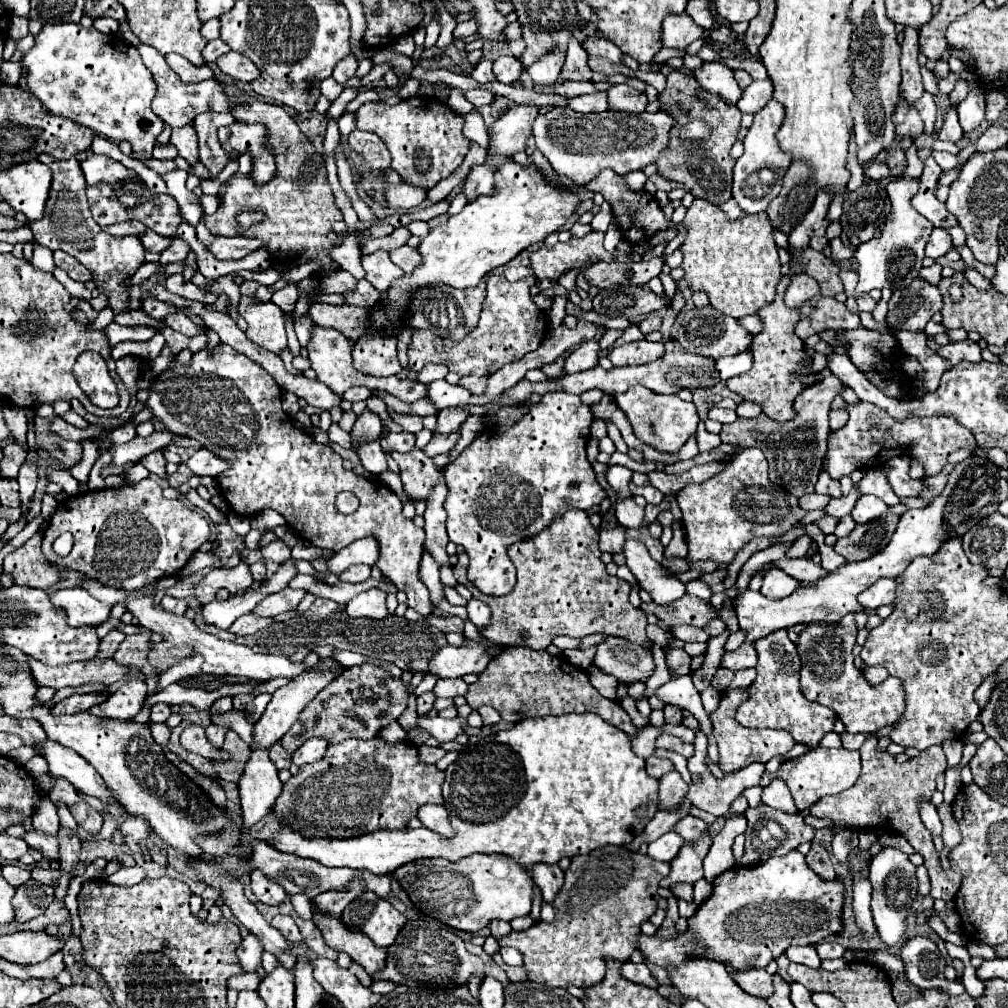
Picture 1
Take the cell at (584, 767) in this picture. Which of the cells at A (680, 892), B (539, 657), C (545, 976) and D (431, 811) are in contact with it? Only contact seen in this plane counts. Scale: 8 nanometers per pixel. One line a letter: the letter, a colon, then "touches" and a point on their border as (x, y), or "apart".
A: apart
B: touches (577, 713)
C: touches (598, 848)
D: touches (449, 823)

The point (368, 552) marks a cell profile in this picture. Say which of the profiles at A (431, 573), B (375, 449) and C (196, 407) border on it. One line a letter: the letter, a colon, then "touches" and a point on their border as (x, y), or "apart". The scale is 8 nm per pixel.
A: apart
B: apart
C: touches (363, 538)

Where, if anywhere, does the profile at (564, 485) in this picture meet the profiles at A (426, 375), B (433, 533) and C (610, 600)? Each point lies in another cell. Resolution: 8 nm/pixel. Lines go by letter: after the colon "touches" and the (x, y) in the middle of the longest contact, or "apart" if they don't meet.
A: apart
B: touches (445, 510)
C: touches (511, 560)

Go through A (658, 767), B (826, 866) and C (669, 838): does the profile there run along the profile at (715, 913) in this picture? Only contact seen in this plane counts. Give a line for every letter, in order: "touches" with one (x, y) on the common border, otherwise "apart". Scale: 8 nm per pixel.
A: apart
B: touches (815, 872)
C: apart

